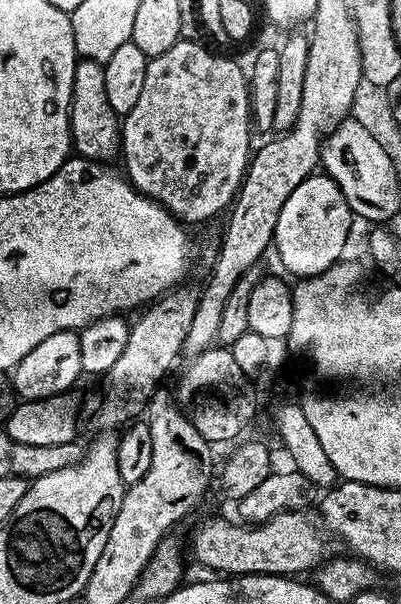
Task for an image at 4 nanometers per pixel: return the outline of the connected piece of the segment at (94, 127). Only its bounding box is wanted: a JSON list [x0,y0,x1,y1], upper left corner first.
[70,59,122,162]

